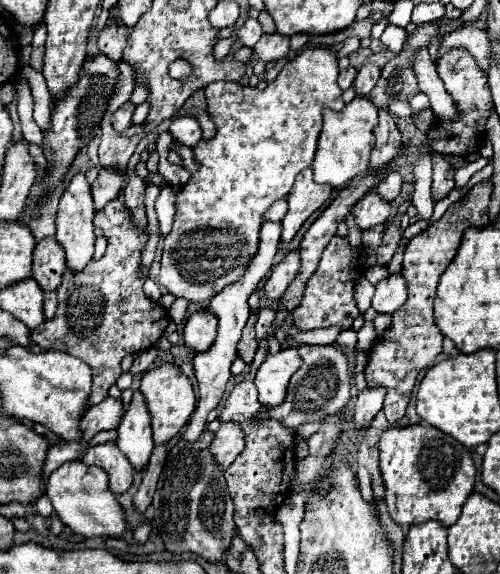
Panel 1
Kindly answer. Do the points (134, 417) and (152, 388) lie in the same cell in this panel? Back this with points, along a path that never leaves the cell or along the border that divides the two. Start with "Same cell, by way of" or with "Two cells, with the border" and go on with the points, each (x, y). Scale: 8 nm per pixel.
Two cells, with the border (140, 388), (140, 391), (142, 391), (144, 397), (146, 398), (148, 409), (150, 410), (151, 428), (153, 431), (153, 442), (155, 446)

